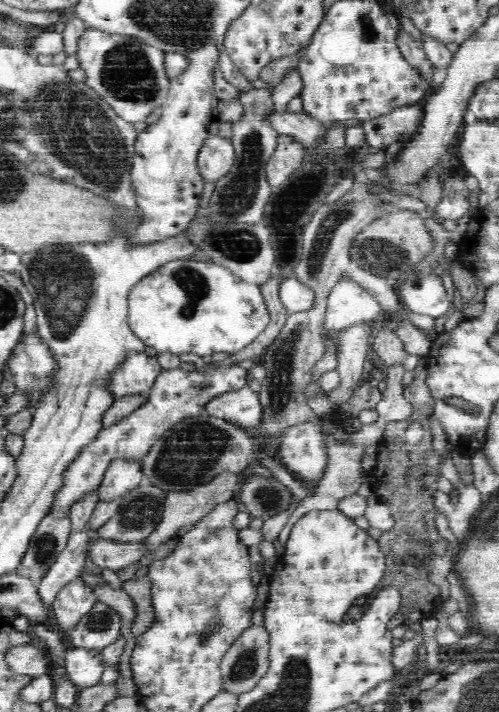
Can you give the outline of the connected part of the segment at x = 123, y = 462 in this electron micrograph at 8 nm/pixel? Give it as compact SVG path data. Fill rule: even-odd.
M118 456L111 460L98 488L98 502L120 501L128 490L139 487L143 464L136 459Z

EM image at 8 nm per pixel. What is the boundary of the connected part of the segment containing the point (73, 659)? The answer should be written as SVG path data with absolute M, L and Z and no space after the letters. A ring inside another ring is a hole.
M76 648L65 652L67 677L78 690L100 683L105 669L100 649Z

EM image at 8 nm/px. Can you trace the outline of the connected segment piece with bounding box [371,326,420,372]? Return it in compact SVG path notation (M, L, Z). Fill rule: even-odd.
M379 326L374 334L371 348L376 351L384 366L404 366L406 372L413 371L419 364L420 358L416 355L408 355L404 351L404 344L399 340L397 334L387 328Z

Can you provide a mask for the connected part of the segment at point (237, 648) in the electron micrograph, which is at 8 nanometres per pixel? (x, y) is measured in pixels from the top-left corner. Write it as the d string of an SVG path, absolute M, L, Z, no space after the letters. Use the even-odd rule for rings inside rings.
M250 626L232 643L220 663L223 690L242 694L252 690L269 667L269 636L264 626Z

